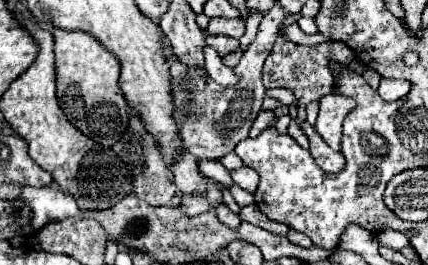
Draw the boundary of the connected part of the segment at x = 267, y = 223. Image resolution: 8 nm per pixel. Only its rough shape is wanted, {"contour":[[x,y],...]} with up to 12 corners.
{"contour":[[243,207],[241,219],[271,233],[287,235],[289,227],[267,219],[257,207]]}

